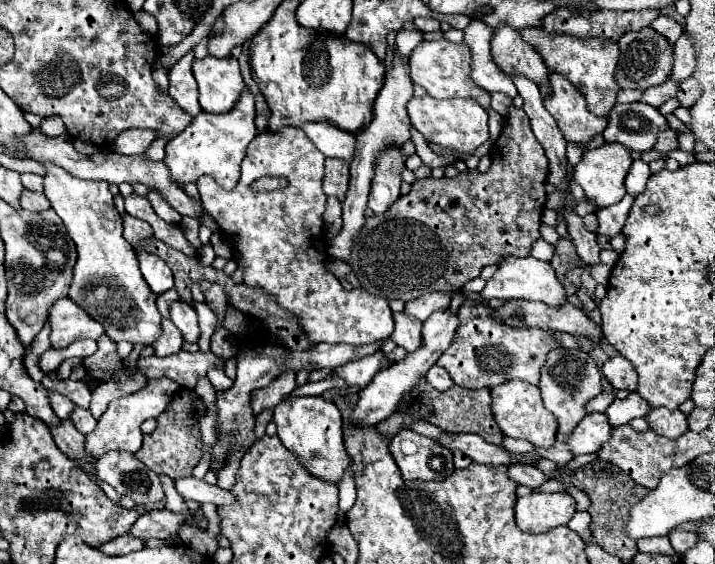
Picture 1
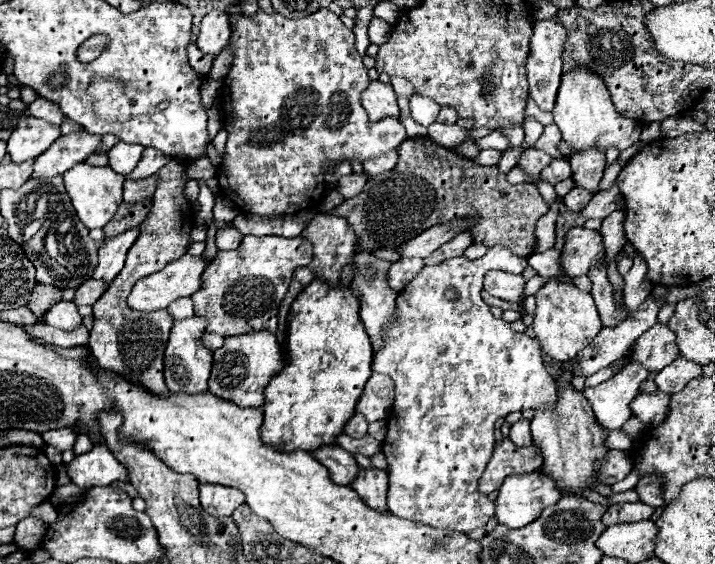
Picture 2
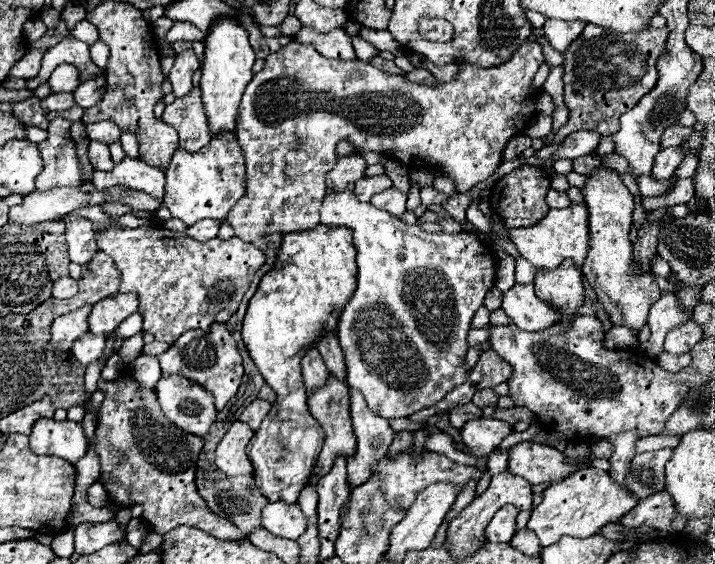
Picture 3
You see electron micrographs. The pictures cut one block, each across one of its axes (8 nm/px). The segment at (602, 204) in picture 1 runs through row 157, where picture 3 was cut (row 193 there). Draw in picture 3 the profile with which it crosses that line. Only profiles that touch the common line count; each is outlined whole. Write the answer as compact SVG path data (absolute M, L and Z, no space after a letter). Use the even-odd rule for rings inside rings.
M602 166L598 168L598 172L594 172L594 176L588 176L582 194L590 214L590 250L582 264L582 272L594 288L598 302L602 304L610 322L614 326L626 326L638 334L646 324L650 306L660 298L660 288L656 286L654 274L650 270L642 274L634 270L636 262L634 248L630 242L630 226L634 212L632 194L618 174L608 172Z

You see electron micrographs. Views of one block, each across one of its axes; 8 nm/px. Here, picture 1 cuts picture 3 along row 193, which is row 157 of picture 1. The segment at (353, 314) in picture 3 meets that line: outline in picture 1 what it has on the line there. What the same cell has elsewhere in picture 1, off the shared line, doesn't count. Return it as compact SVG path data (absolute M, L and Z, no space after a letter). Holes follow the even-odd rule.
M306 122L300 126L304 134L316 144L316 148L330 158L348 160L354 156L354 134L334 128L330 122Z

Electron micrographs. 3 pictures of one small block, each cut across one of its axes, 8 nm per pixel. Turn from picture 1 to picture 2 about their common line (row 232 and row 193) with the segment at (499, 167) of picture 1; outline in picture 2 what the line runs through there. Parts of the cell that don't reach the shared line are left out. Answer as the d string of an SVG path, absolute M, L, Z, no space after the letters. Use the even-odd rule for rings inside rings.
M426 136L408 138L398 146L398 156L396 168L386 172L386 176L372 176L358 196L330 210L332 216L346 218L358 236L358 252L374 252L378 248L398 250L410 236L418 236L426 228L482 214L482 222L472 228L474 244L502 244L522 258L532 254L536 246L534 226L548 212L534 184L510 184L496 166L476 166L470 158Z

